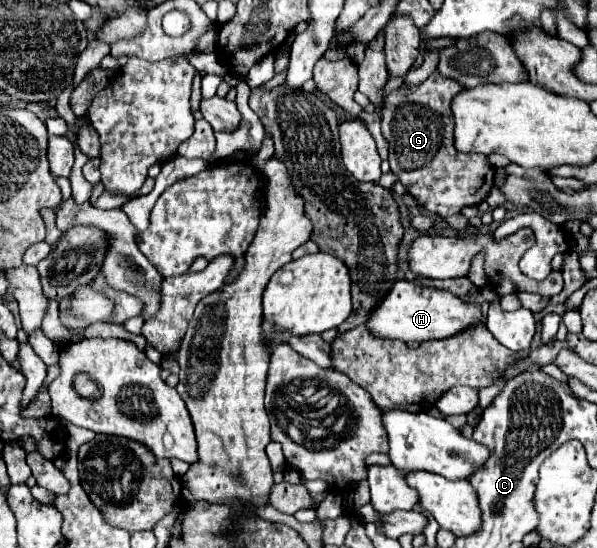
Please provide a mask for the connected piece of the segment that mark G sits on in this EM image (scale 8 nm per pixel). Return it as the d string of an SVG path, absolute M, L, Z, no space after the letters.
M433 72L425 82L417 88L401 86L393 90L383 104L381 110L381 126L383 138L389 142L389 164L393 174L397 174L399 182L411 192L411 196L431 214L437 218L447 218L457 214L463 206L477 206L487 198L491 188L495 186L495 168L489 164L487 156L483 154L463 154L453 146L453 112L451 102L453 98L465 90L461 84Z

